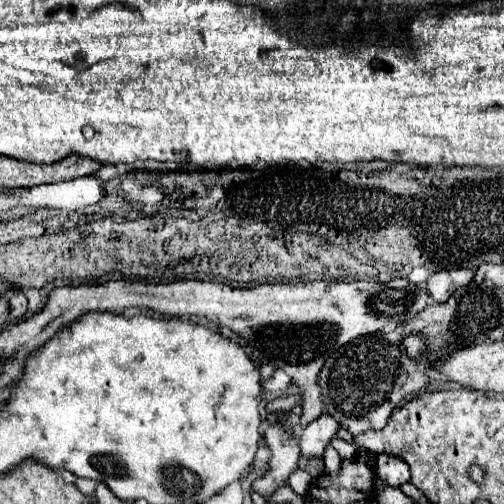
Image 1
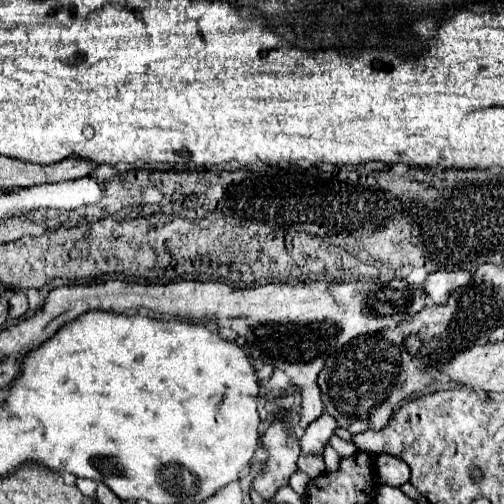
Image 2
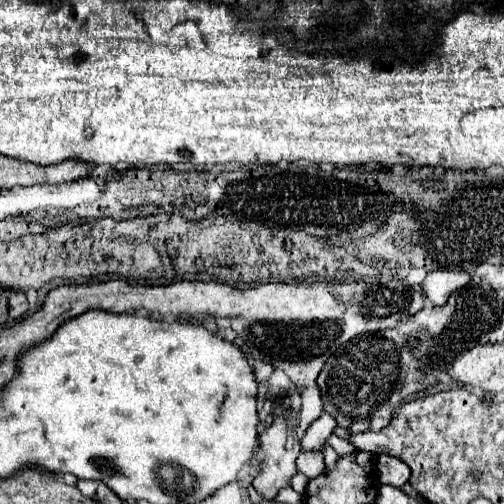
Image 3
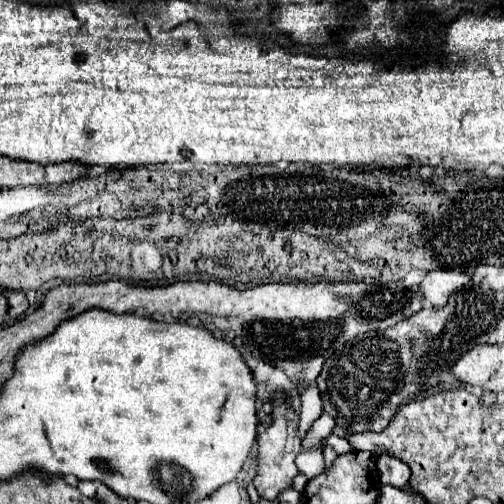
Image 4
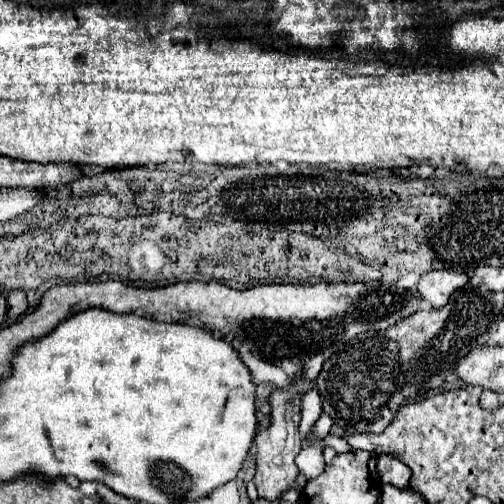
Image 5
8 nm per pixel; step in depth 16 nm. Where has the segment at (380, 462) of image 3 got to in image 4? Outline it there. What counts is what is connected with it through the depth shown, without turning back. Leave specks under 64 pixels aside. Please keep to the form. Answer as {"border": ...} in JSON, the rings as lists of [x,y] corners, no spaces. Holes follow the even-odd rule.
{"border":[[[382,454],[376,458],[376,468],[378,468],[378,476],[382,484],[402,488],[410,478],[410,468],[402,460],[392,458],[388,454]]]}

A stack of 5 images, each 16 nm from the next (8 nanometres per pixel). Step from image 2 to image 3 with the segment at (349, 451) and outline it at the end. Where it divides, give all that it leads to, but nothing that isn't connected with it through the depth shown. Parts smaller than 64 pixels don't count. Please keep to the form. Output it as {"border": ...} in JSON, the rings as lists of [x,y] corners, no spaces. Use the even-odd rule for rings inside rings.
{"border":[[[332,434],[328,439],[328,442],[331,447],[333,447],[340,456],[349,455],[356,452],[355,447],[345,439],[342,439],[335,434]]]}

